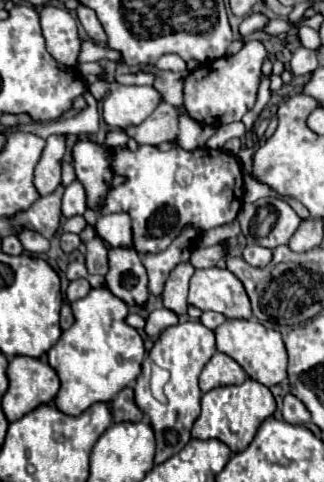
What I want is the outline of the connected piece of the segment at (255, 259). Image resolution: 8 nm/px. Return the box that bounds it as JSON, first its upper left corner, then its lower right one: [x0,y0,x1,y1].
[243,244,273,268]

